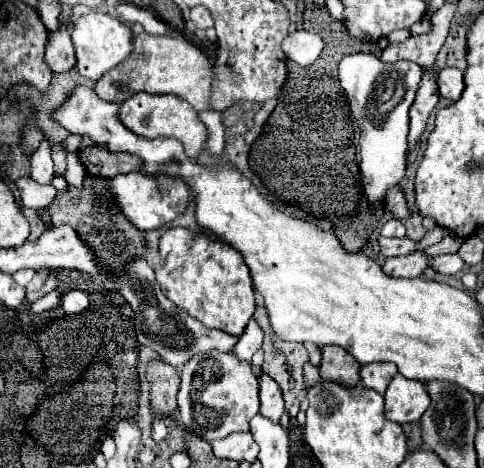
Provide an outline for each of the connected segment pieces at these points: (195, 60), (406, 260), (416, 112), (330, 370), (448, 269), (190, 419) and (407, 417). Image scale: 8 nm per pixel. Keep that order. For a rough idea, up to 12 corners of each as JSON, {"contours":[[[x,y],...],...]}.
{"contours":[[[140,33],[94,91],[122,103],[172,93],[210,111],[208,55],[174,35]],[[420,251],[386,259],[382,271],[396,279],[420,277],[428,259]],[[424,73],[410,107],[408,157],[438,103],[436,79]],[[336,345],[322,349],[320,377],[358,387],[360,365]],[[456,253],[440,255],[430,267],[440,275],[454,275],[464,267]],[[232,351],[184,363],[180,421],[208,441],[248,431],[258,379]],[[400,373],[386,389],[386,417],[418,421],[430,405],[426,385]]]}

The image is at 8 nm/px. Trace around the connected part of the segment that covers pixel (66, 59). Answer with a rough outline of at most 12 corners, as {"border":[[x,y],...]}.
{"border":[[66,27],[50,35],[46,63],[54,73],[76,67]]}

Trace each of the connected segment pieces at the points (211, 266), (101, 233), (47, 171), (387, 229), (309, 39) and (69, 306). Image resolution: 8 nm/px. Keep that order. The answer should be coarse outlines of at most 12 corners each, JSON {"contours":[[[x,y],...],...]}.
{"contours":[[[186,227],[160,237],[156,281],[206,327],[242,335],[248,265]],[[86,175],[48,211],[120,275],[148,249],[112,199],[110,179]],[[46,137],[30,157],[30,177],[50,183],[54,175],[52,143]],[[390,219],[382,225],[384,237],[404,237],[404,223]],[[294,31],[282,51],[298,65],[312,65],[322,39],[310,31]],[[80,289],[62,297],[62,307],[68,315],[84,313],[90,299]]]}

